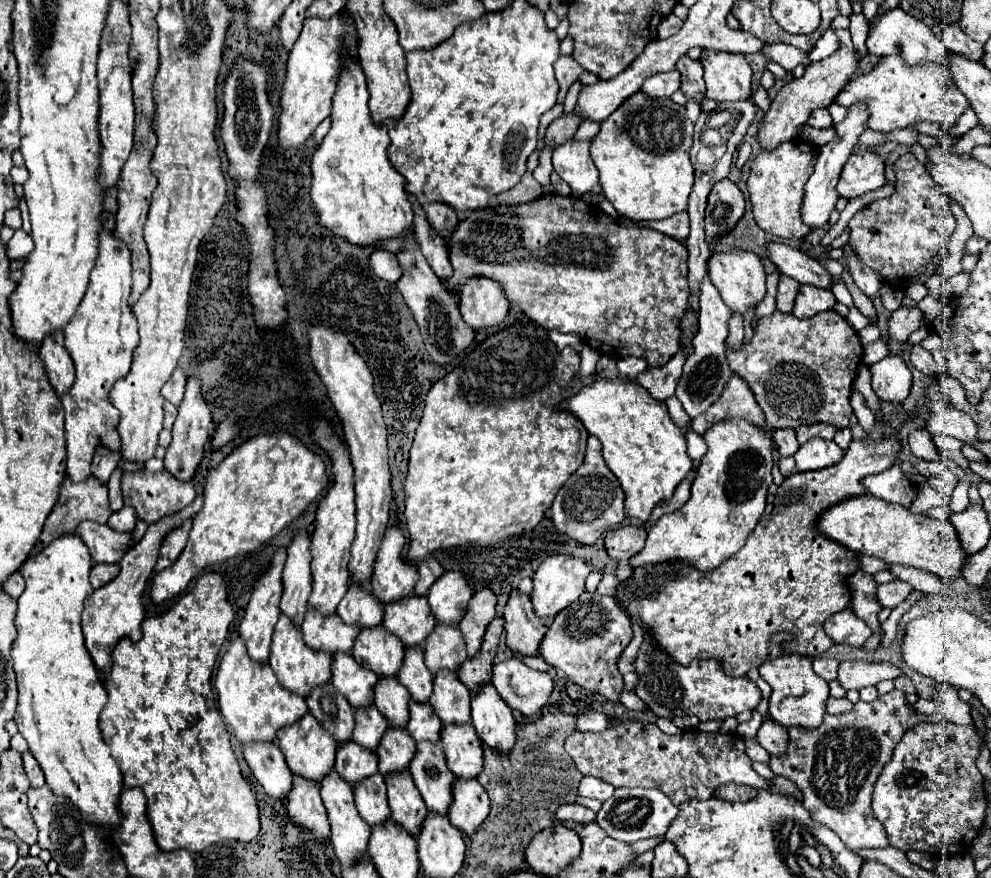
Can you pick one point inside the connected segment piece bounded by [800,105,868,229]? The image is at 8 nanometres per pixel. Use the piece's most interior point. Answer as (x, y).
(820, 200)

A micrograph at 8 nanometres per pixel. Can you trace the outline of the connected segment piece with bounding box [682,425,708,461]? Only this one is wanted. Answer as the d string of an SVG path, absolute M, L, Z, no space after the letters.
M688 425L688 427L686 427L682 433L684 433L686 443L688 443L688 457L690 457L690 459L694 459L694 461L700 461L700 459L704 457L706 449L708 449L704 435L696 433L692 425Z

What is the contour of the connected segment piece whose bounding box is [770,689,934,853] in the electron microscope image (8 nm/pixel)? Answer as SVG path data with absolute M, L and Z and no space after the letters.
M894 689L870 703L858 701L848 713L826 715L816 733L788 729L788 753L784 757L772 757L770 767L774 773L796 783L804 793L804 807L812 819L834 829L848 849L854 853L862 849L884 849L890 847L890 841L882 823L872 817L872 787L880 769L890 761L896 743L920 721L934 721L934 717L914 715L904 693Z

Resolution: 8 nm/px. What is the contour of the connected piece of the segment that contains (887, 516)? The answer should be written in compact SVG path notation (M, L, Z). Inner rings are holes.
M872 495L848 497L838 505L828 507L818 515L816 529L854 553L872 555L886 563L910 565L934 573L942 579L958 577L960 565L964 565L966 557L950 521L938 521L928 515L914 515L902 505L894 505Z

